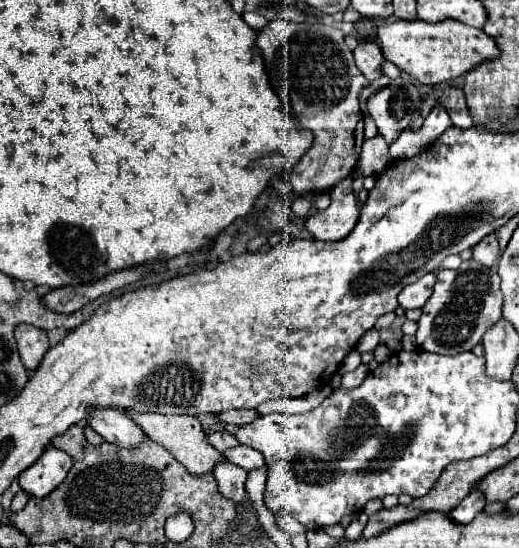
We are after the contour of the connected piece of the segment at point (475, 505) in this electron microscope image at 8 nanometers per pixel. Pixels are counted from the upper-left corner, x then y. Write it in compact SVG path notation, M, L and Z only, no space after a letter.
M473 490L449 512L449 520L453 520L455 524L469 524L483 510L483 506L485 500L481 500L481 494Z

